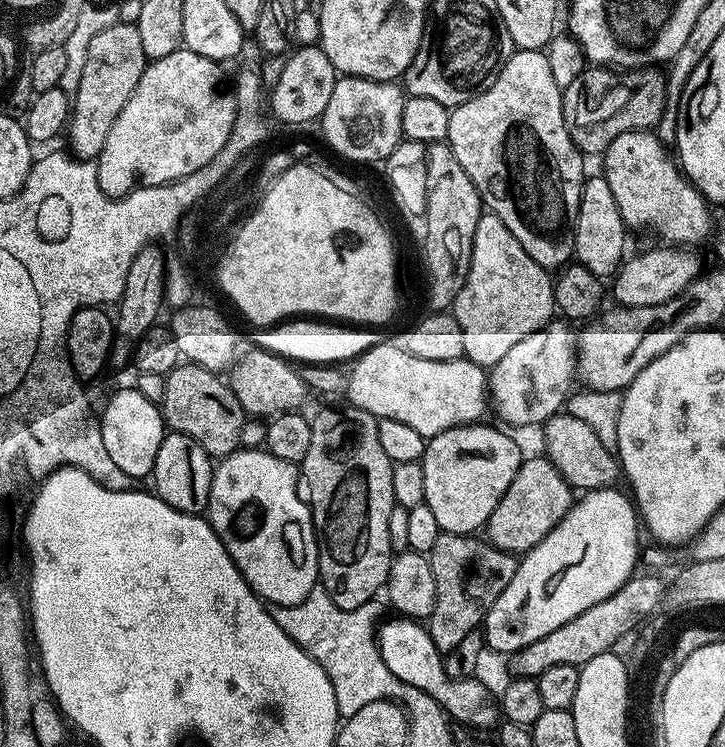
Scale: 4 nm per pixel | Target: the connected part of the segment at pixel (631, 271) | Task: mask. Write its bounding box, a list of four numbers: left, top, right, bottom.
[610,246,701,308]

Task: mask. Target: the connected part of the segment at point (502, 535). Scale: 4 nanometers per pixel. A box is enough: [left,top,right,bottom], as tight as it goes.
[486,454,574,554]

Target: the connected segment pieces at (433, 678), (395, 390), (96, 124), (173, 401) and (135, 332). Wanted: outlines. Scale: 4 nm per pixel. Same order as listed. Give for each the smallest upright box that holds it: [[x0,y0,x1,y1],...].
[[376,618,502,730],[346,342,490,438],[66,22,150,161],[158,362,246,458],[110,246,166,368]]

